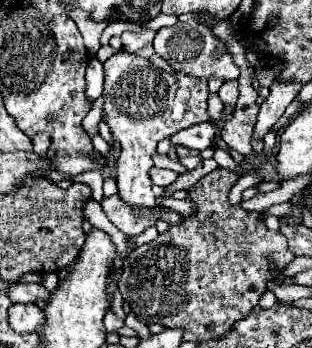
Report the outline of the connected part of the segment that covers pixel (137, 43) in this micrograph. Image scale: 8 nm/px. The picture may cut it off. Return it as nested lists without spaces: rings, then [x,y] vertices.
[[[142,30],[142,32],[124,32],[124,34],[122,34],[122,46],[124,46],[124,50],[126,50],[126,52],[136,54],[138,50],[152,46],[154,34],[156,34],[154,30]]]

